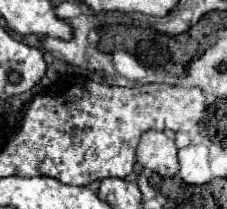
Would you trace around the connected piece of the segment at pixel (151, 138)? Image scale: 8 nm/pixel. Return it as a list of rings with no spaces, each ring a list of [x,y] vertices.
[[[155,129],[145,131],[137,147],[137,163],[159,173],[161,177],[173,177],[179,171],[177,147],[173,139]]]

